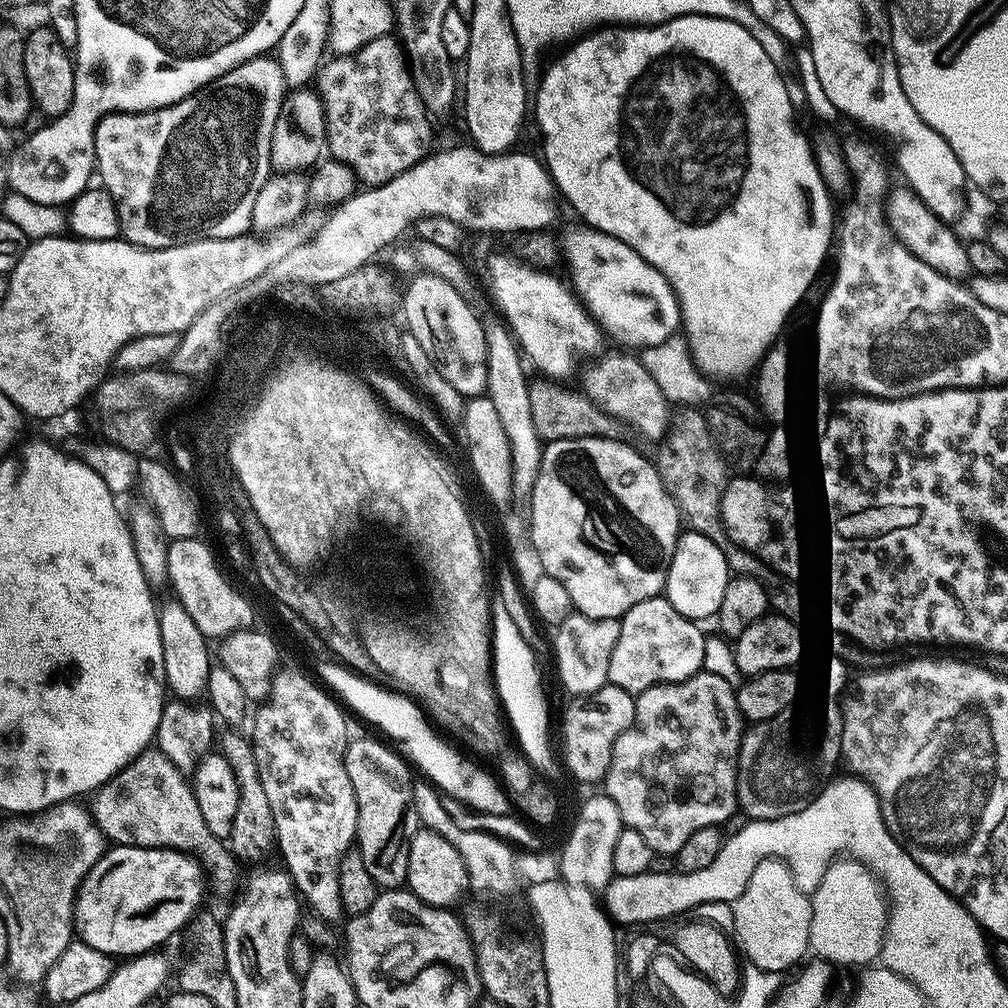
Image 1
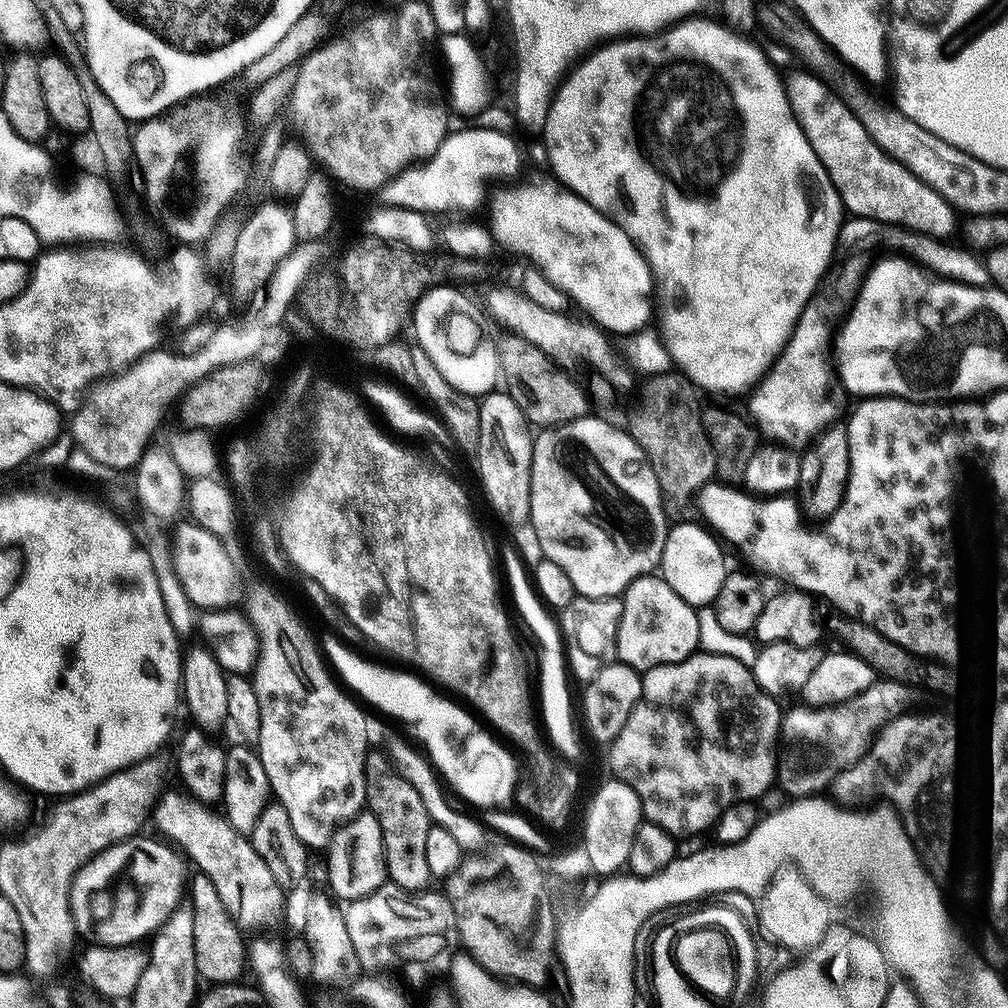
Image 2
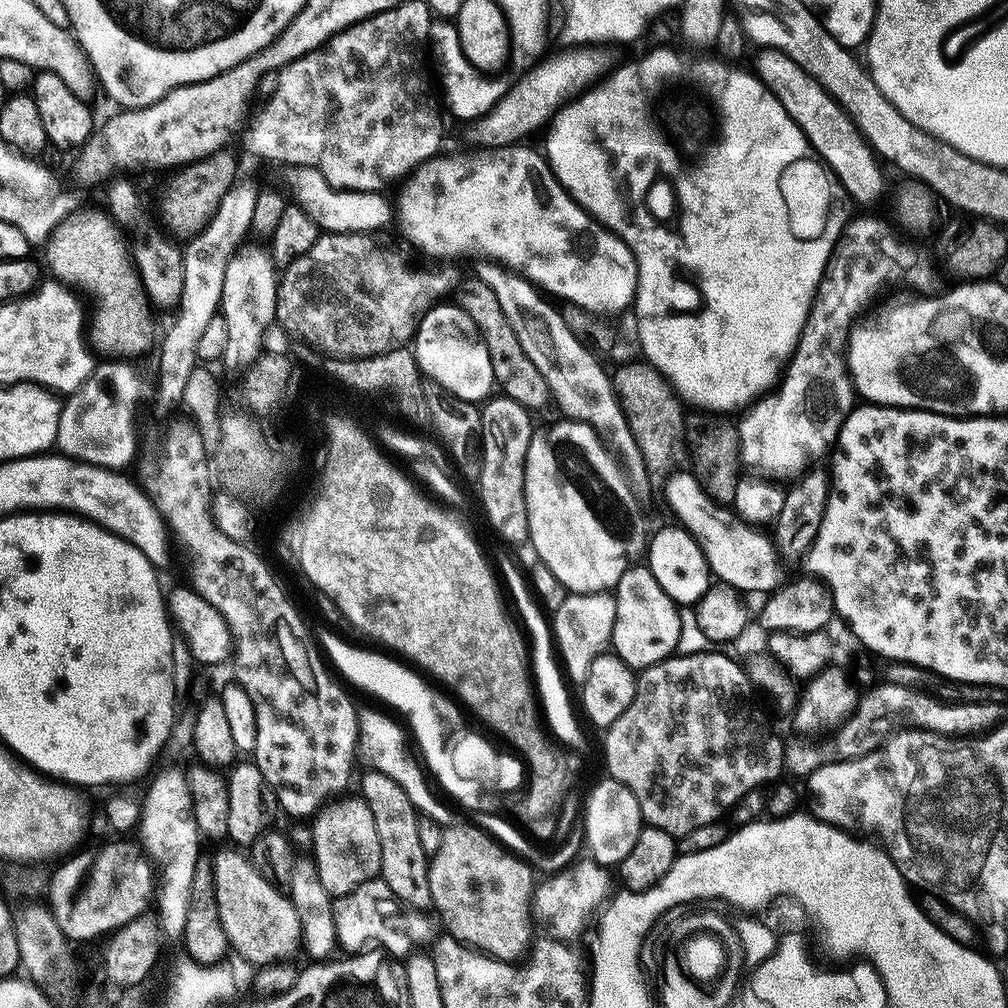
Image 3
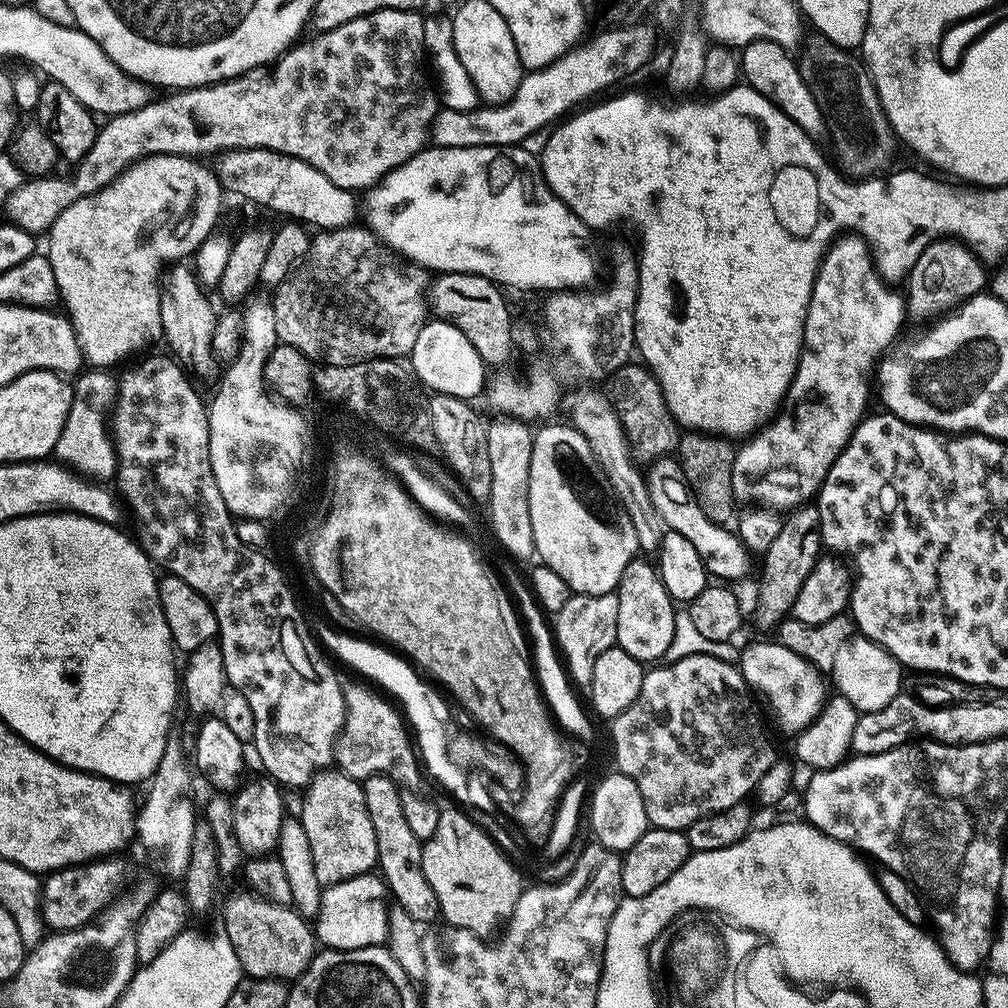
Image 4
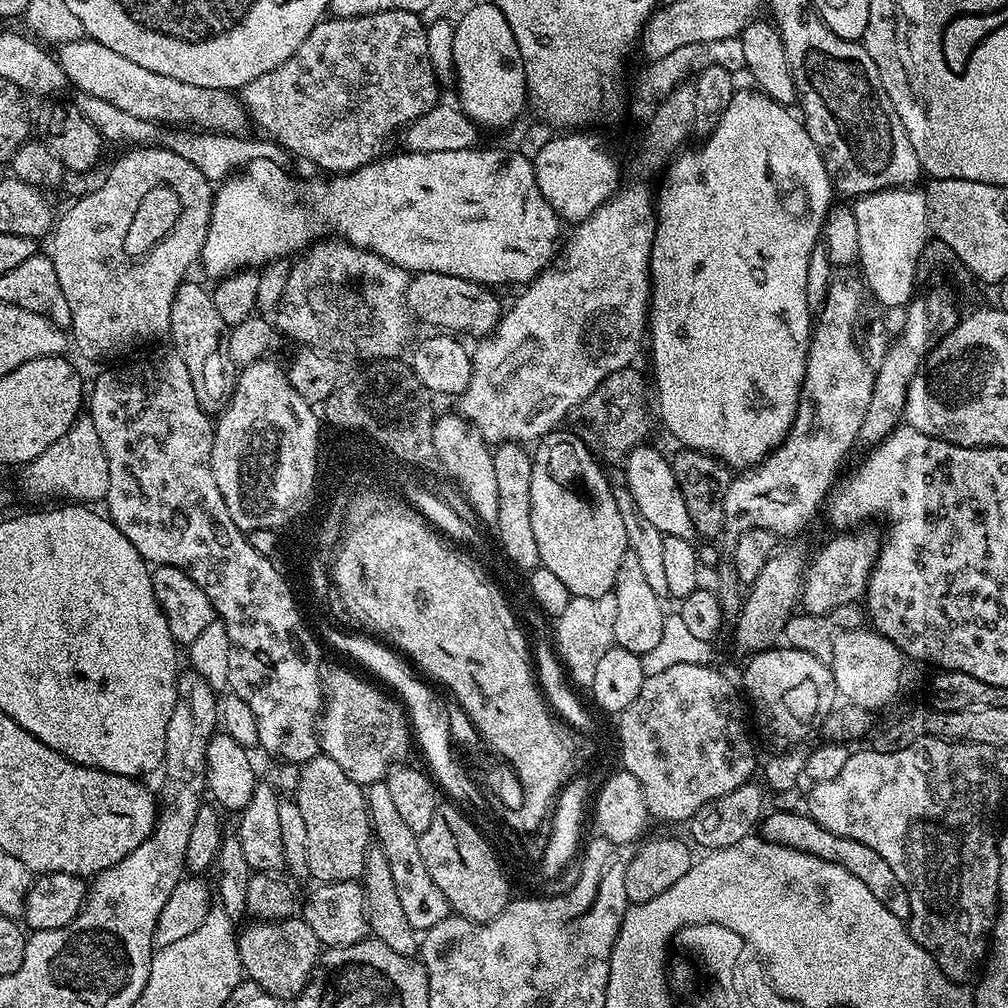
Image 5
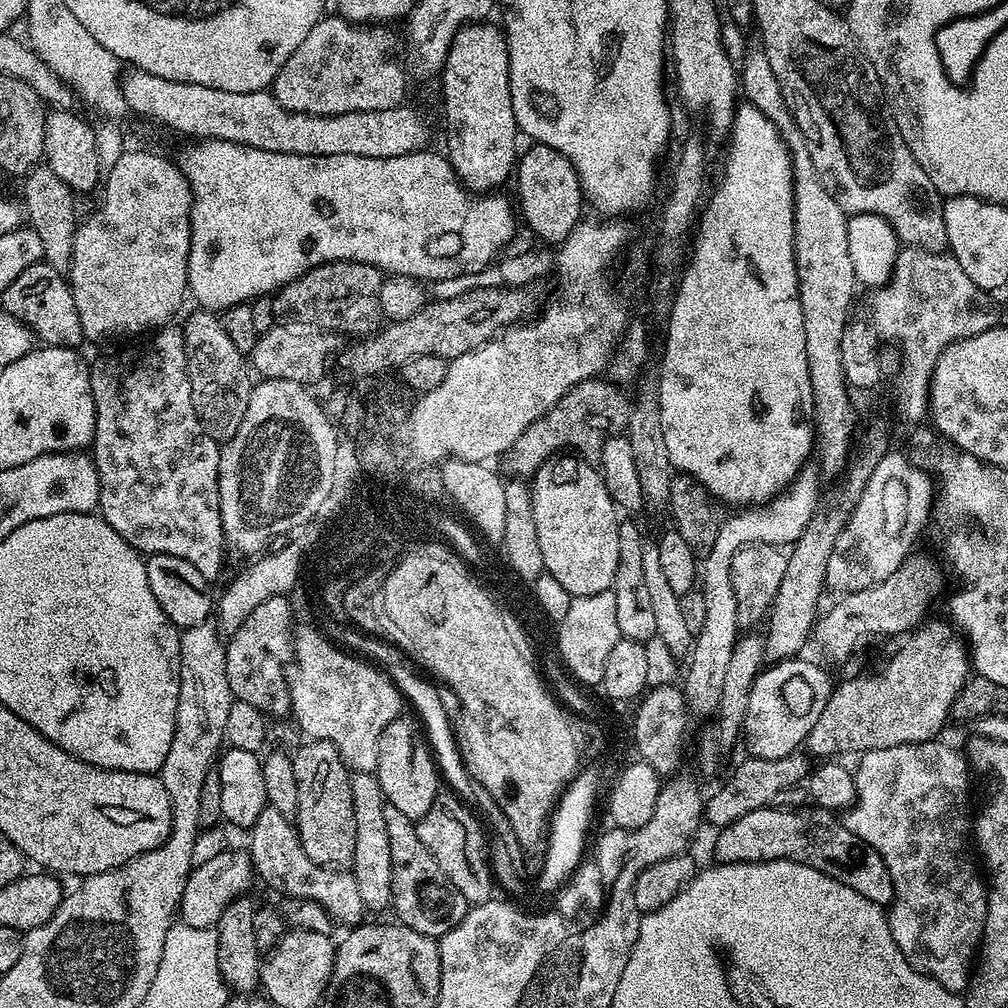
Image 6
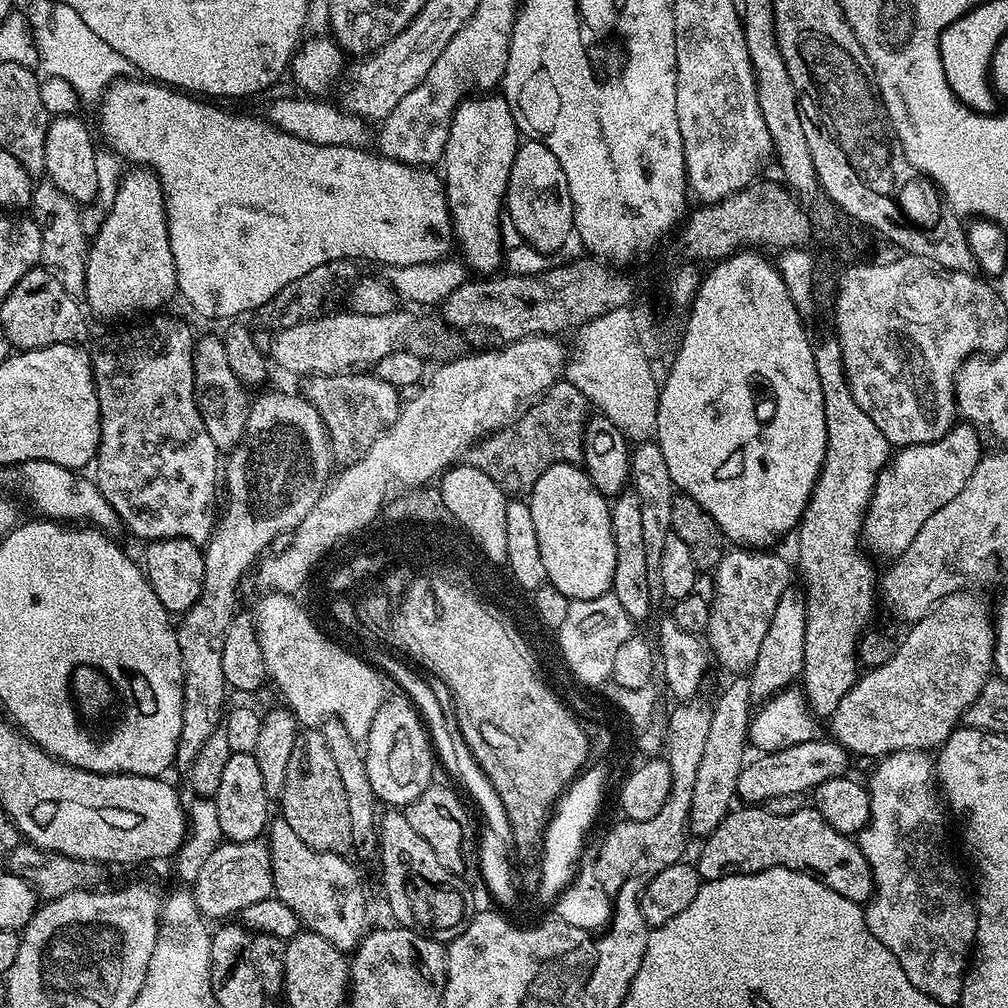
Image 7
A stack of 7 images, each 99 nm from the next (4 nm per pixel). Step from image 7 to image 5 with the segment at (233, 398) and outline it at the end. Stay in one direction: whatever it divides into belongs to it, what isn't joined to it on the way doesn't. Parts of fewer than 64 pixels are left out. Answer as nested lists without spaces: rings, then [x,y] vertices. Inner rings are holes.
[[[191,280],[181,284],[176,291],[174,304],[171,306],[168,338],[171,347],[181,355],[186,370],[190,373],[198,406],[211,416],[218,416],[228,408],[235,388],[235,377],[233,373],[227,372],[228,362],[224,355],[227,326],[221,314],[215,309],[211,293],[206,288],[204,290]]]

